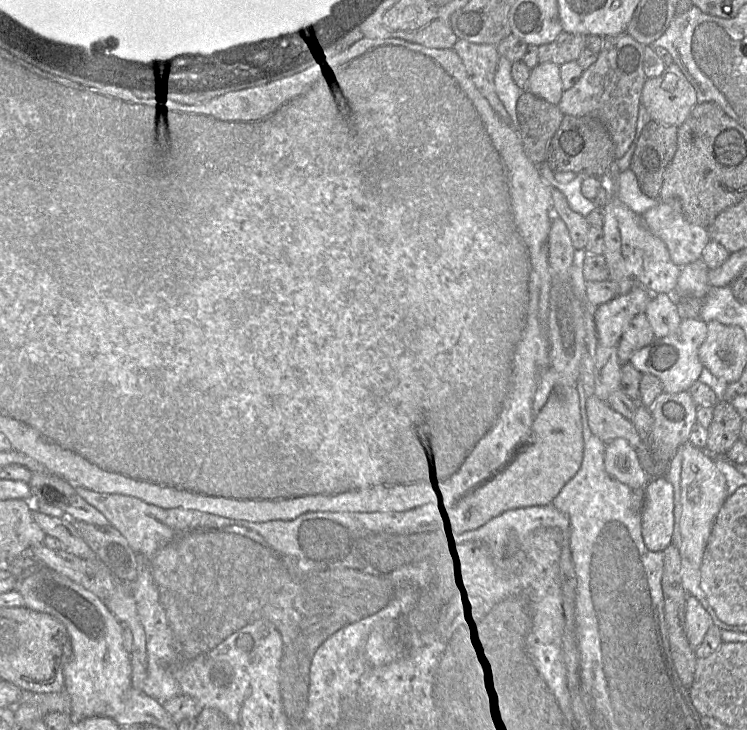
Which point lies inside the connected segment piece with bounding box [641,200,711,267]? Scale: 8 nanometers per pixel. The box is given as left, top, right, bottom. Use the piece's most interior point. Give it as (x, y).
(685, 241)

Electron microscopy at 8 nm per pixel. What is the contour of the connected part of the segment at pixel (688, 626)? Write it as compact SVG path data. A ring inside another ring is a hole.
M688 594L685 603L685 629L688 643L693 650L701 644L711 625L713 620L710 614L696 597Z

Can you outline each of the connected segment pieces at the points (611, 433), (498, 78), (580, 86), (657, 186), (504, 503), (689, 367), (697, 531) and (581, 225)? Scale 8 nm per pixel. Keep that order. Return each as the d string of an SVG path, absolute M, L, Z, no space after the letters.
M595 394L587 397L586 411L590 429L596 437L605 443L619 437L626 439L636 451L644 471L652 471L652 459L646 443L640 438L631 420Z
M500 56L497 70L495 73L494 83L497 95L503 103L505 109L510 115L513 126L518 128L517 101L523 94L524 90L517 86L511 74L513 62Z
M628 33L604 37L604 43L597 60L585 69L579 80L568 90L564 90L557 105L564 115L590 115L601 120L609 130L615 144L616 159L622 158L629 149L636 131L642 89L646 80L644 73L645 46Z
M650 120L643 128L631 159L630 169L635 173L641 191L659 199L664 173L677 150L678 127Z
M557 386L554 389L546 404L535 417L526 444L517 454L515 451L516 449L509 458L510 460L513 458L512 461L506 467L503 465L501 470L444 510L441 514L444 525L456 530L473 530L505 511L553 503L559 490L577 473L583 460L584 441L579 395L576 387Z
M701 318L683 319L676 334L663 338L655 337L650 344L631 357L630 363L642 374L650 373L657 376L662 382L664 392L688 391L699 380L704 368L698 350L706 339L707 332L707 323Z
M690 441L684 443L682 451L682 469L680 474L680 554L689 563L700 569L715 518L728 497L726 480L717 468L708 452L697 448Z
M552 188L554 213L566 224L573 247L576 250L584 249L587 243L589 223L585 216L573 211L564 196L557 188Z

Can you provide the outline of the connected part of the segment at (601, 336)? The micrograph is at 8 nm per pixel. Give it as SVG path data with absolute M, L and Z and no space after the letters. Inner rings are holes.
M637 284L627 294L597 307L594 320L599 346L617 346L630 320L639 313L645 313L653 295Z

